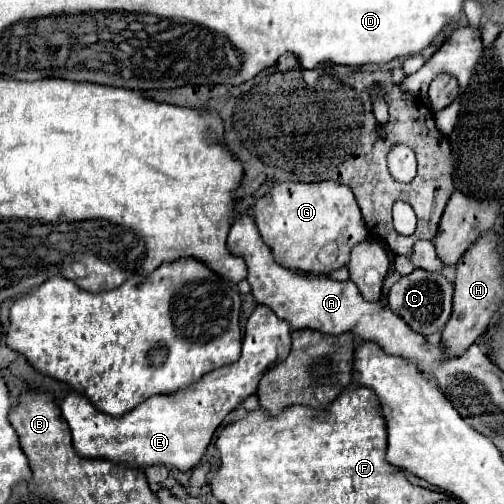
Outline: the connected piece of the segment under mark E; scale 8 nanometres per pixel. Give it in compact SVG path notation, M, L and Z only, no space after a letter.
M259 305L245 327L245 337L241 345L241 357L223 369L203 375L199 381L191 383L169 395L151 395L145 403L121 417L111 417L97 411L83 395L69 393L61 411L69 423L73 435L73 447L83 457L101 457L113 463L127 465L171 465L179 471L189 471L207 453L211 437L221 421L249 395L257 393L261 375L277 361L277 345L291 337L291 327L287 321L271 313L269 307Z

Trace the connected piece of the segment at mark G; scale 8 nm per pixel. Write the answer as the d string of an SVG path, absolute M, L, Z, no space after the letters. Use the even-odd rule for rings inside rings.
M337 181L279 183L255 201L253 219L275 261L279 261L287 269L311 273L331 273L345 267L351 249L371 237L353 191ZM327 243L337 245L337 259L331 265L323 265L319 261L319 251Z

